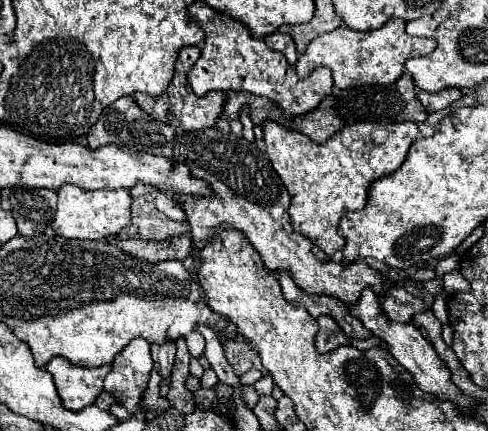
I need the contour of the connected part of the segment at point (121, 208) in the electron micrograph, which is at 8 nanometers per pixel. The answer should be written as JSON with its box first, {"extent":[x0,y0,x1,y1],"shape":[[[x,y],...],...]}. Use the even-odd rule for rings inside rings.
{"extent":[54,185,130,239],"shape":[[[62,185],[58,189],[58,209],[54,215],[54,231],[68,239],[104,239],[116,235],[130,223],[130,193],[128,189],[84,191],[76,185]]]}

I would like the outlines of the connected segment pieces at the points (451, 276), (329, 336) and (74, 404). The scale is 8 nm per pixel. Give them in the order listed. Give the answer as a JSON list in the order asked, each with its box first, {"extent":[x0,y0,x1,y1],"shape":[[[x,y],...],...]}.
[{"extent":[442,271,470,293],"shape":[[[452,271],[452,273],[446,273],[446,275],[442,277],[442,281],[444,281],[444,289],[446,289],[448,293],[458,293],[458,291],[470,289],[468,281],[462,277],[462,273],[460,273],[460,271]]]},{"extent":[316,317,348,353],"shape":[[[318,317],[318,333],[316,333],[316,351],[318,353],[328,353],[340,345],[348,345],[348,337],[342,333],[342,329],[338,329],[338,325],[334,323],[332,317]]]},{"extent":[46,357,112,411],"shape":[[[54,357],[46,365],[46,369],[52,373],[62,405],[70,411],[80,411],[92,405],[96,397],[102,393],[102,381],[112,367],[106,365],[106,367],[86,369],[72,365],[64,357]]]}]

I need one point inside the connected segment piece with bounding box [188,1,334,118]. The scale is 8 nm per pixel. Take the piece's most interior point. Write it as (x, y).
(232, 59)

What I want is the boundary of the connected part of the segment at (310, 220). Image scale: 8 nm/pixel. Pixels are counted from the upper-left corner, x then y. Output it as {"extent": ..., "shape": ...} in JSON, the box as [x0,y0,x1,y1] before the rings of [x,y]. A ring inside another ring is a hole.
{"extent":[264,121,418,257],"shape":[[[264,121],[266,153],[292,197],[288,213],[294,231],[312,239],[328,257],[340,251],[344,245],[338,235],[340,217],[346,211],[366,205],[372,181],[394,173],[404,163],[416,137],[418,127],[412,121],[388,125],[360,121],[344,127],[326,143],[314,143],[298,131],[286,129],[274,121]]]}

